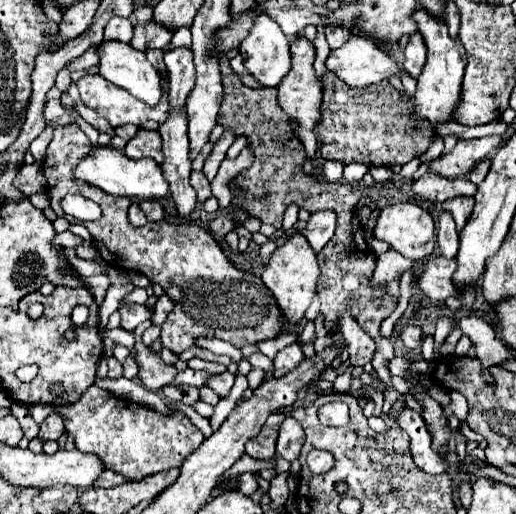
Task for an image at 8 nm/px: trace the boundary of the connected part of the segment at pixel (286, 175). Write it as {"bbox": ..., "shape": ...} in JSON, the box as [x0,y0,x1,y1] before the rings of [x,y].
{"bbox":[218,55,396,389],"shape":[[[220,55],[220,71],[222,71],[222,85],[224,85],[224,99],[218,113],[218,125],[224,129],[232,129],[236,137],[244,135],[248,139],[248,147],[254,155],[254,163],[240,171],[232,181],[230,189],[240,189],[246,195],[234,195],[232,207],[242,209],[244,213],[268,223],[272,227],[282,225],[282,215],[290,203],[316,213],[320,209],[330,209],[336,213],[336,235],[328,241],[328,245],[318,253],[320,265],[320,279],[318,279],[318,297],[320,297],[320,313],[324,317],[324,327],[328,333],[334,333],[340,325],[340,315],[350,309],[352,317],[358,325],[374,339],[377,350],[371,361],[376,375],[384,381],[388,389],[392,389],[391,373],[387,368],[389,360],[394,357],[394,349],[390,339],[380,335],[380,325],[386,317],[392,315],[396,309],[394,299],[376,299],[372,295],[372,287],[368,287],[372,279],[372,271],[376,267],[376,255],[370,245],[364,241],[364,227],[358,219],[358,207],[362,203],[362,189],[350,183],[330,183],[330,181],[316,181],[314,177],[304,173],[304,147],[290,127],[290,117],[284,115],[276,101],[276,89],[262,87],[250,89],[242,83],[240,75],[234,73],[230,67],[230,59]]]}

